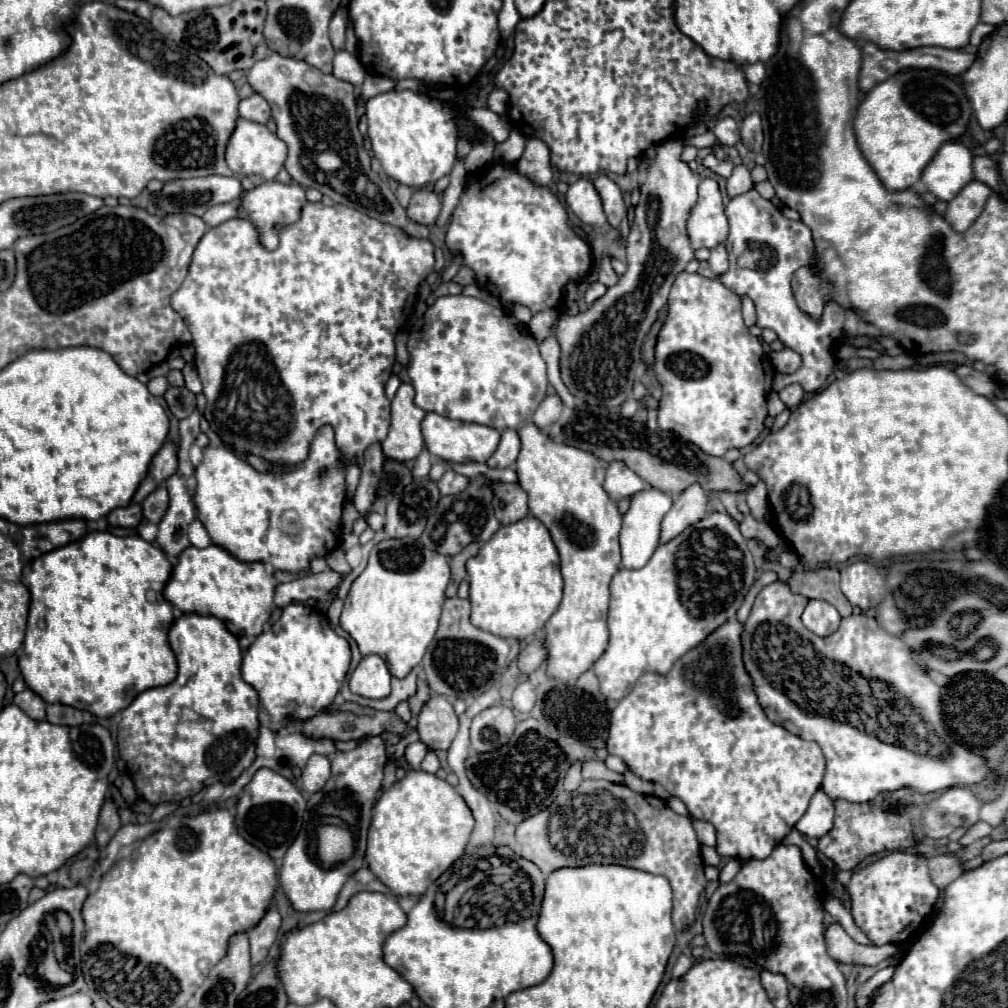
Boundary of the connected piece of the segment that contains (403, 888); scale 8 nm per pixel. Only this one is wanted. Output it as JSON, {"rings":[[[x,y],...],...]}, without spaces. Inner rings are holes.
{"rings":[[[411,770],[373,806],[365,862],[395,896],[421,896],[463,854],[473,816],[453,786],[435,774]]]}

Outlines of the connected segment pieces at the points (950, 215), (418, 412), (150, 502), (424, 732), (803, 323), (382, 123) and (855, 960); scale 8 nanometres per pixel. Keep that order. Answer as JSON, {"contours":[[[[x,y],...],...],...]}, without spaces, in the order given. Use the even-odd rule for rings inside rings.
{"contours":[[[[979,180],[969,182],[947,206],[945,220],[953,226],[957,232],[965,232],[975,218],[981,214],[985,202],[991,196],[991,188]]],[[[401,384],[391,402],[391,428],[387,438],[381,442],[383,454],[391,460],[415,460],[423,450],[421,420],[425,416],[425,410],[415,406],[413,396],[413,386]]],[[[161,484],[157,490],[153,490],[141,504],[143,508],[143,516],[147,522],[151,524],[159,524],[159,520],[163,518],[163,514],[167,512],[169,506],[169,496],[167,496],[167,488]]],[[[433,694],[419,714],[419,734],[433,750],[447,750],[457,734],[459,720],[445,696]]],[[[755,188],[735,196],[725,206],[725,216],[729,220],[729,236],[725,240],[725,248],[729,250],[729,270],[719,276],[719,280],[735,294],[749,296],[757,308],[757,326],[759,328],[771,328],[777,332],[779,340],[801,354],[803,364],[801,368],[791,376],[775,376],[773,380],[773,392],[779,392],[781,388],[789,384],[801,384],[805,392],[815,392],[823,386],[827,376],[835,368],[833,352],[837,344],[843,340],[843,322],[845,322],[845,310],[829,302],[825,306],[825,312],[819,322],[805,316],[793,298],[791,292],[791,276],[797,268],[807,266],[813,262],[813,238],[811,230],[799,220],[787,220],[781,210],[771,200],[765,200]],[[747,250],[753,250],[753,268],[739,266],[739,256]]],[[[391,90],[373,96],[365,106],[373,156],[381,162],[389,178],[411,188],[423,188],[451,172],[457,160],[457,126],[449,104],[413,90]]],[[[833,922],[825,930],[825,942],[827,952],[833,960],[845,962],[845,964],[865,964],[865,966],[877,966],[889,956],[897,956],[901,948],[897,944],[885,944],[885,946],[861,946],[853,938],[847,936],[847,932],[841,928],[839,922]]]]}

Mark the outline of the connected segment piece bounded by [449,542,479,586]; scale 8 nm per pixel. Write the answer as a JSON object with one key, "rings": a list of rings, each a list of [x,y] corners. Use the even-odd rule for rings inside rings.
{"rings":[[[469,544],[467,548],[463,548],[457,556],[453,556],[451,558],[451,562],[449,562],[449,566],[451,566],[451,584],[453,586],[459,586],[459,582],[465,578],[465,562],[469,560],[469,558],[473,558],[475,554],[477,554],[477,550],[479,550],[479,544]]]}

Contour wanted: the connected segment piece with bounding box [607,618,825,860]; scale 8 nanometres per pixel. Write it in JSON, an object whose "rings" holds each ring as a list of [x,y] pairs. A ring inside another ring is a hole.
{"rings":[[[735,618],[727,620],[699,646],[677,660],[669,674],[643,674],[629,696],[625,696],[611,714],[607,752],[621,756],[643,780],[659,782],[669,794],[681,798],[693,818],[713,824],[717,830],[715,848],[719,856],[765,860],[805,814],[811,796],[821,786],[825,758],[815,742],[803,740],[767,720],[741,660],[741,630],[743,626]],[[699,664],[725,664],[725,668],[715,670],[715,674],[705,680],[709,686],[697,686]]]}

